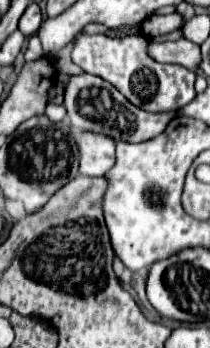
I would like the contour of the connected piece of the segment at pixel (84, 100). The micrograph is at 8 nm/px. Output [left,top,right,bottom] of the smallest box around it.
[64,74,174,142]

